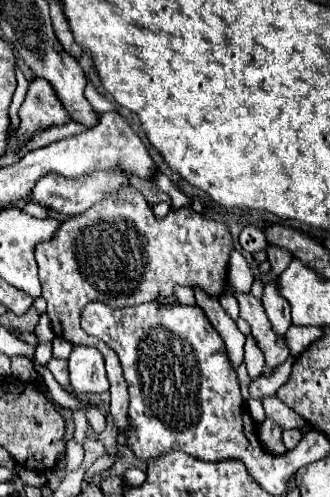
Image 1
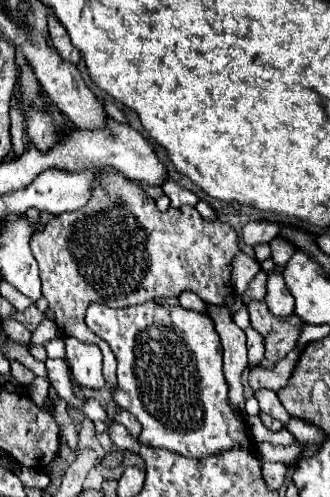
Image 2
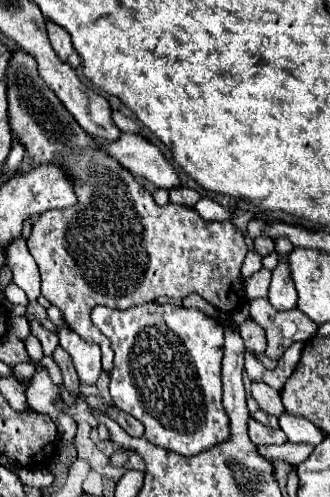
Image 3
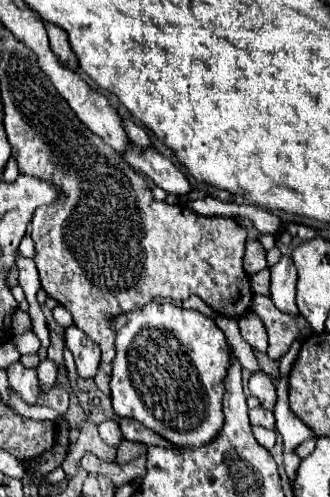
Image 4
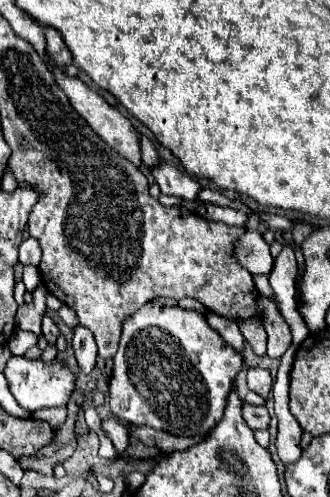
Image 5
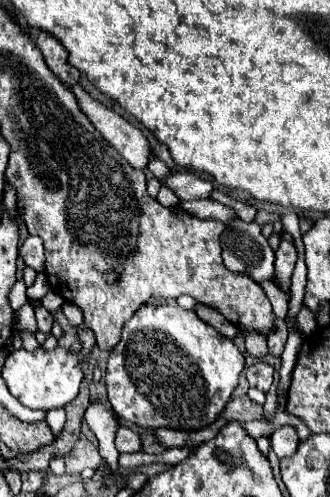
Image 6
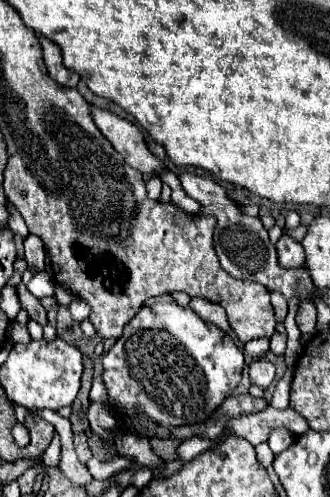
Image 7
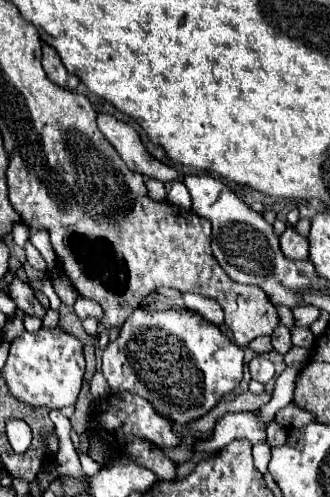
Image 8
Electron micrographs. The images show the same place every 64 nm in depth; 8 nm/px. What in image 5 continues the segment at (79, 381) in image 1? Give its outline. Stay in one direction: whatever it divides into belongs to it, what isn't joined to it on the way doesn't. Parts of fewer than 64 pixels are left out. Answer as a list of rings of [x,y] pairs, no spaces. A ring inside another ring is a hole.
[[[76,326],[72,346],[74,346],[80,370],[84,374],[90,374],[96,364],[96,356],[98,356],[98,348],[96,348],[92,332],[88,332],[88,328],[84,328],[84,326]]]

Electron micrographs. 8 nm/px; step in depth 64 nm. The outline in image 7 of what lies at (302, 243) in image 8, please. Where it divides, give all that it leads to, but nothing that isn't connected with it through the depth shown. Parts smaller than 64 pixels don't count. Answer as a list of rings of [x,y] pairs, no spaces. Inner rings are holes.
[[[286,232],[280,236],[280,240],[276,242],[278,248],[278,256],[280,256],[280,264],[284,268],[294,268],[294,266],[302,266],[306,262],[306,254],[300,242],[292,240]]]

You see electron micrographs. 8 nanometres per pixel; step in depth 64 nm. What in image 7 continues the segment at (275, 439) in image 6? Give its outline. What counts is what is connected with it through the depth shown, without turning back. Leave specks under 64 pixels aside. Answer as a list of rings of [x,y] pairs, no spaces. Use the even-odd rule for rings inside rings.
[[[274,428],[270,432],[268,438],[268,446],[272,448],[272,452],[284,452],[284,448],[288,448],[288,444],[292,444],[292,432],[286,428]]]

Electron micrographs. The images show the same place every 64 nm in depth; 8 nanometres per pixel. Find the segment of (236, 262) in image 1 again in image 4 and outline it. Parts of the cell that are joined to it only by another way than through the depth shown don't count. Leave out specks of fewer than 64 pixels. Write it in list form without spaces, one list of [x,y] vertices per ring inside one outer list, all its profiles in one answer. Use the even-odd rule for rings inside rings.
[[[248,240],[246,250],[244,250],[244,270],[252,276],[264,268],[268,268],[266,250],[262,248],[262,244],[258,240]]]

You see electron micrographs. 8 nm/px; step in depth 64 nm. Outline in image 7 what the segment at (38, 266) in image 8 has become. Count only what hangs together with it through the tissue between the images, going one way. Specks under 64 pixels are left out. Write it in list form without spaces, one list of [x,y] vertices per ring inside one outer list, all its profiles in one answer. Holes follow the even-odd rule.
[[[28,236],[24,240],[24,258],[28,262],[28,266],[36,268],[36,270],[44,270],[44,246],[42,240],[38,236]]]

